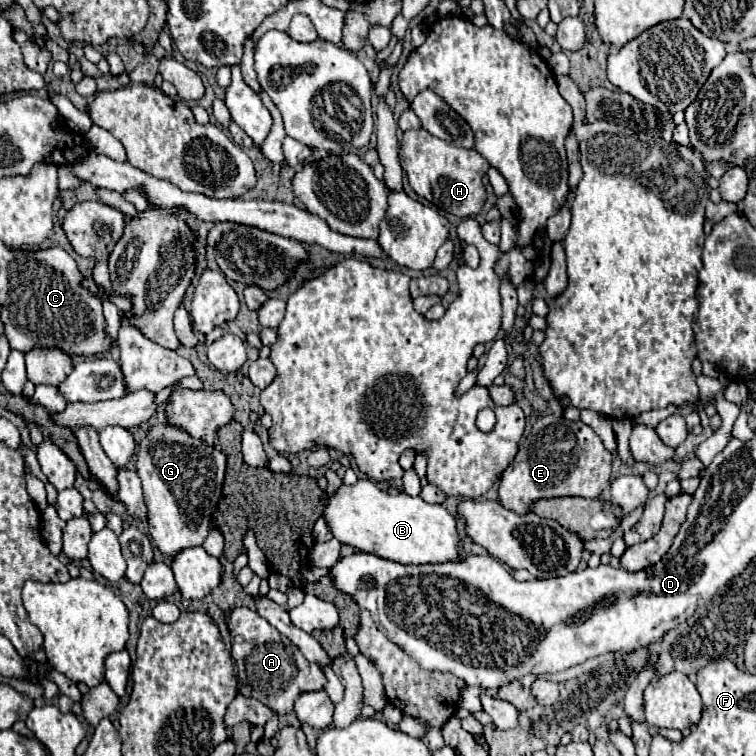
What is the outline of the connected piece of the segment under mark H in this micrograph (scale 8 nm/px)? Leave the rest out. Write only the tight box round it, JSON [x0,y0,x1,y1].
[402,128,490,216]

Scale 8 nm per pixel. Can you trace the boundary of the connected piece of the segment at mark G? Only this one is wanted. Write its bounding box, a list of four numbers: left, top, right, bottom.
[138,422,226,558]

